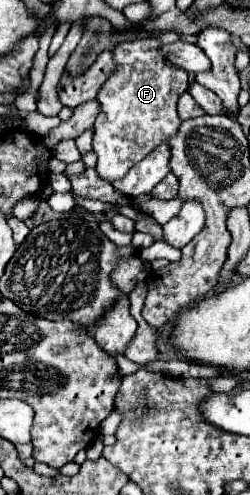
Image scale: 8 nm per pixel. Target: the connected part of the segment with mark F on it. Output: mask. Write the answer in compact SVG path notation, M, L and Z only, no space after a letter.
M142 38L134 42L126 42L114 48L114 74L110 74L110 80L100 88L96 94L96 100L100 104L100 114L94 122L94 152L98 156L98 174L108 180L120 180L126 176L126 172L140 162L144 156L148 156L158 144L162 144L166 138L174 136L178 132L178 126L182 120L178 118L176 104L182 92L188 90L188 74L176 66L170 66L170 62L162 56L162 42L156 38Z

